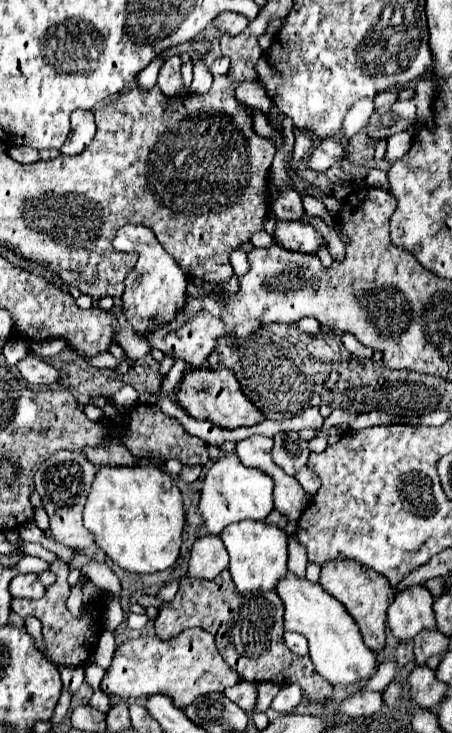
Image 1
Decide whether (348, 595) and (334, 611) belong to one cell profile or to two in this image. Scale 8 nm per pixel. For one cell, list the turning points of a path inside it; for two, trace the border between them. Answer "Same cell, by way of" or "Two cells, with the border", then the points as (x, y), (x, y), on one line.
Two cells, with the border (319, 583), (330, 596), (336, 598), (338, 602), (341, 602), (346, 607), (350, 616), (358, 623), (364, 644), (376, 653)

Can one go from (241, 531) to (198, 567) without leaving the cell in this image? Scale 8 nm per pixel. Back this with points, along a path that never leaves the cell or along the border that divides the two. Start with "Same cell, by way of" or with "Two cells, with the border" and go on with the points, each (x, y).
Two cells, with the border (219, 536), (222, 539), (222, 542), (224, 542), (224, 546), (226, 547), (226, 550), (228, 551), (230, 557), (227, 569)

